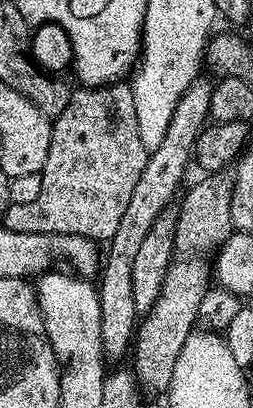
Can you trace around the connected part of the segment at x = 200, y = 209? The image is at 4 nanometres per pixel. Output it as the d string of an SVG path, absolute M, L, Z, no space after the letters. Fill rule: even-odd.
M226 168L214 174L201 176L185 195L184 193L180 195L181 207L177 210L177 218L175 217L174 251L169 269L160 279L157 298L144 315L145 320L140 321L135 334L135 347L131 354L131 358L135 360L133 366L138 383L141 383L146 391L168 391L171 376L175 372L175 364L179 360L179 352L183 352L185 341L194 333L193 325L198 325L201 301L205 299L210 289L210 255L214 253L218 244L229 239L234 229L231 216L234 184L233 170ZM205 254L209 254L209 258Z

